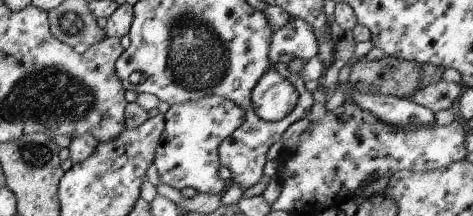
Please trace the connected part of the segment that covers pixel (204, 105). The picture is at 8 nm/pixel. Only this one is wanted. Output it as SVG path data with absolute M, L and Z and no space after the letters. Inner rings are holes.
M214 92L199 99L171 105L164 117L163 131L152 161L160 181L179 191L189 187L195 193L217 195L225 185L218 175L220 163L217 151L221 141L243 123L243 109Z

